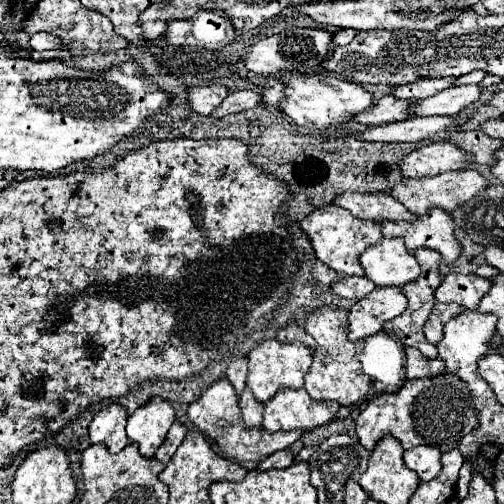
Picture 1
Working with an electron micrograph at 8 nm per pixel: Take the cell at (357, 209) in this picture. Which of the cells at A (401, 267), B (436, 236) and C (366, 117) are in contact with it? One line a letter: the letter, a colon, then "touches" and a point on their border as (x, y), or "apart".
A: apart
B: touches (394, 220)
C: apart

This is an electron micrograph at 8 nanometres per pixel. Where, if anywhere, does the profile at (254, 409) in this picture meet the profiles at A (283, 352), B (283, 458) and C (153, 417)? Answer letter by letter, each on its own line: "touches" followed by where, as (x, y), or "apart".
A: touches (253, 394)
B: apart
C: apart

